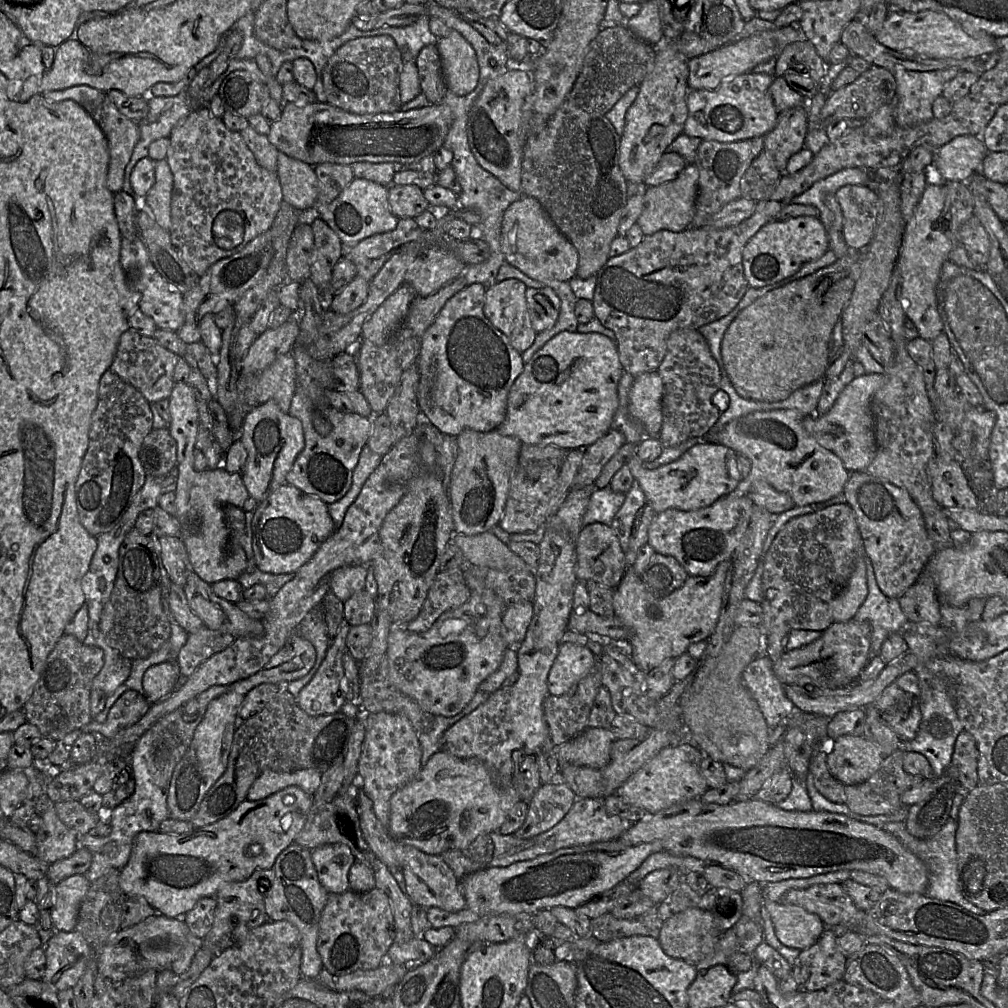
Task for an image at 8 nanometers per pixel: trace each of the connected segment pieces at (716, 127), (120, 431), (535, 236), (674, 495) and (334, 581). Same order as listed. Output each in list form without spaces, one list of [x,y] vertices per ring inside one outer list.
[[[750,72],[734,76],[713,90],[690,90],[683,134],[719,142],[765,136],[776,126],[779,115],[769,90],[775,77],[775,74]]]
[[[110,369],[99,382],[98,404],[91,418],[89,445],[75,484],[76,504],[81,524],[94,537],[110,532],[124,516],[136,494],[143,487],[146,473],[140,460],[140,449],[153,429],[150,402],[134,386],[125,382]]]
[[[523,196],[506,209],[502,221],[501,249],[507,263],[534,280],[569,282],[576,276],[579,258],[577,249],[534,197]]]
[[[699,441],[675,461],[652,470],[644,468],[637,456],[633,456],[627,466],[639,483],[646,503],[657,514],[670,508],[692,511],[707,507],[732,492],[742,479],[737,468],[736,453],[726,446],[707,441]]]
[[[364,565],[338,568],[331,574],[330,591],[344,603],[365,589],[367,574],[368,567]]]

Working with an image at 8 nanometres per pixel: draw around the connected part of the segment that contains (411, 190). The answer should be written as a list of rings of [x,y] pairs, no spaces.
[[[390,185],[388,202],[391,212],[398,218],[415,218],[430,208],[423,190],[416,185]]]

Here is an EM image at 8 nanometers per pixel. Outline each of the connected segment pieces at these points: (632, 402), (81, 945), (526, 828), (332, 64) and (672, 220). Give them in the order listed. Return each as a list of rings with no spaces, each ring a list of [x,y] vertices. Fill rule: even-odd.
[[[657,371],[645,372],[634,378],[629,394],[629,412],[639,422],[648,437],[658,437],[662,425],[663,383]]]
[[[77,931],[56,932],[45,949],[46,969],[42,981],[56,991],[72,989],[87,969],[93,950]]]
[[[563,781],[541,784],[528,804],[523,825],[514,833],[521,839],[532,838],[557,824],[577,799]]]
[[[389,35],[360,37],[343,44],[329,58],[322,71],[326,100],[329,104],[359,115],[400,111],[400,74],[403,57]]]
[[[691,163],[673,181],[646,188],[643,210],[636,222],[644,235],[652,235],[660,230],[682,232],[690,227],[695,214],[698,179],[698,169]]]

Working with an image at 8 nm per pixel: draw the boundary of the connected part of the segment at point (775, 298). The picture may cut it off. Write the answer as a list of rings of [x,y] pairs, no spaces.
[[[849,249],[833,264],[769,291],[736,315],[723,335],[721,358],[732,386],[741,397],[777,402],[786,399],[796,389],[824,378],[832,330],[850,298],[859,274],[861,254],[862,250]]]

